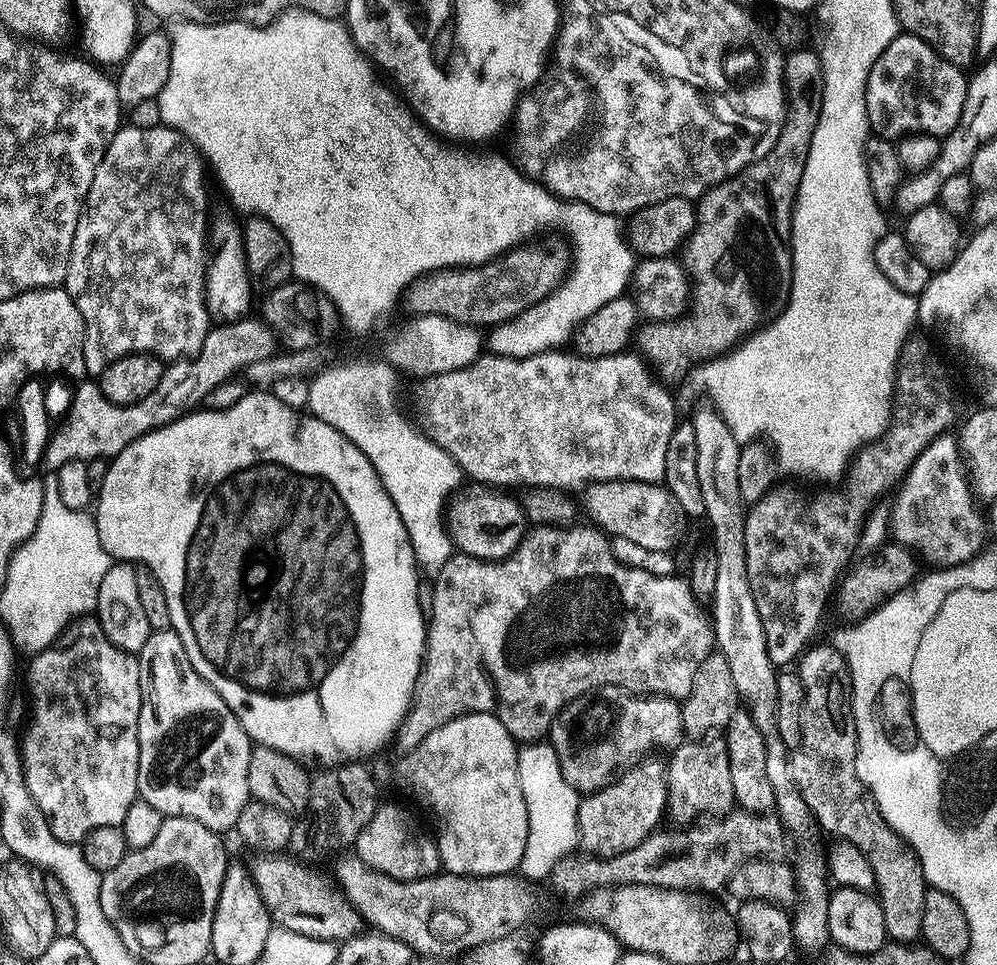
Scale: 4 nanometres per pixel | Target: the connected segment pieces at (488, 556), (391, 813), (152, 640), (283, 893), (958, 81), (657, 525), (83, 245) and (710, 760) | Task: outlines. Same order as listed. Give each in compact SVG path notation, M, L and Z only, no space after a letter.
M472 482L469 485L469 488L461 487L447 501L448 535L452 537L455 547L463 555L476 556L480 560L502 560L516 549L525 534L524 509L520 507L519 499L511 500L495 487L485 486L479 482Z
M381 803L377 807L369 824L357 838L354 852L362 862L366 862L366 866L395 880L421 880L437 875L442 868L435 839L429 833L427 836L416 825L415 818L396 804Z
M171 630L152 632L138 653L140 661L140 689L142 702L138 714L138 796L150 802L154 810L165 816L185 816L202 822L210 830L221 834L235 829L242 810L250 799L246 770L250 770L250 754L254 744L238 718L194 670L182 646L182 638Z
M280 854L271 858L260 858L254 864L256 885L264 905L268 907L273 921L279 927L306 934L315 940L343 942L361 935L362 917L360 911L348 900L343 891L331 879L310 872L299 859L283 860Z
M897 34L868 71L866 114L871 131L893 142L905 136L947 136L962 118L968 82L965 69L946 62L922 38Z
M594 480L583 485L582 512L609 537L621 536L646 550L672 552L684 536L686 515L678 498L663 483L647 484L641 480Z
M167 126L158 128L121 127L114 138L104 149L102 162L94 170L94 182L90 182L88 197L84 199L84 208L80 212L80 221L74 230L74 242L70 250L70 258L66 266L66 278L62 287L70 294L74 306L78 306L78 314L82 314L84 323L84 371L89 377L99 377L100 371L110 362L135 352L148 352L158 356L165 362L175 362L197 356L206 342L206 334L210 327L208 307L204 303L204 273L206 271L206 224L196 209L196 203L203 198L200 189L202 172L201 157L187 136Z
M713 738L703 742L681 744L667 757L666 779L668 781L666 812L669 817L672 815L680 823L677 825L688 826L701 818L726 816L733 811L736 804L734 785L730 783L727 739Z

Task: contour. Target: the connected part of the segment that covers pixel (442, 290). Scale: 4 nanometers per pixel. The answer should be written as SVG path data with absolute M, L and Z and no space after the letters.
M521 246L519 248L513 248L512 251L504 253L503 256L496 257L495 260L489 260L487 264L481 264L479 266L461 266L458 268L439 268L437 272L425 272L422 276L417 276L402 293L402 304L412 311L413 317L418 316L444 316L447 320L453 320L459 324L470 324L473 326L481 326L480 324L488 324L487 326L495 326L497 324L503 324L506 320L515 320L516 317L521 316L531 306L531 304L537 304L542 298L546 298L554 291L560 281L564 279L566 271L570 266L570 256L567 251L564 252L560 248L528 248L532 246Z

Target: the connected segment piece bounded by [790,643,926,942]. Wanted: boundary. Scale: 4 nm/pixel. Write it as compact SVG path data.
M831 643L820 644L817 648L809 647L799 657L798 675L804 683L804 713L802 714L802 742L791 753L792 776L796 780L804 800L808 802L813 817L832 836L853 843L864 852L873 871L876 885L875 895L882 906L886 918L886 930L889 937L896 942L912 942L920 936L922 926L922 906L926 881L916 852L898 835L882 818L876 800L864 787L856 773L856 719L852 716L852 675L848 672L848 660L843 652Z

